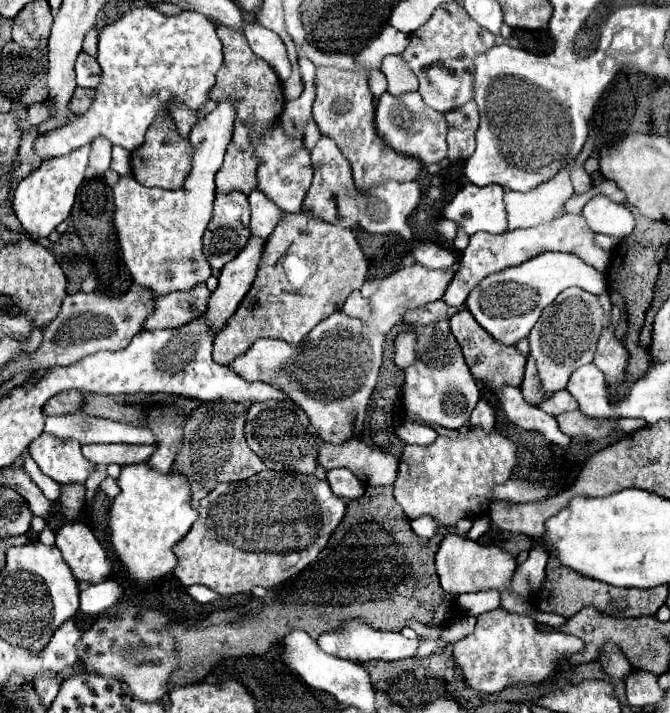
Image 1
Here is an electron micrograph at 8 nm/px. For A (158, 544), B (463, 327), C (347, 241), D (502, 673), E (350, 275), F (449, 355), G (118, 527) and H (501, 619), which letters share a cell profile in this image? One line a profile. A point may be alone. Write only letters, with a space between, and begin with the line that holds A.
A G
B
C E
D H
F

